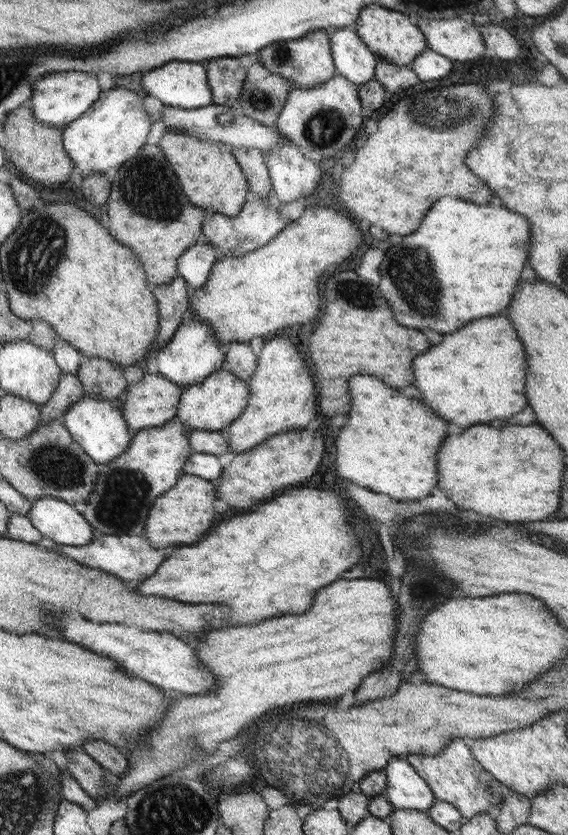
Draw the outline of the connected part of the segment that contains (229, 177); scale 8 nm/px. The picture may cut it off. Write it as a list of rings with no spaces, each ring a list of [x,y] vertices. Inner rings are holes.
[[[168,129],[160,144],[164,156],[174,166],[174,172],[184,188],[188,200],[198,208],[212,210],[224,216],[236,216],[246,202],[249,187],[245,173],[229,148],[219,144],[208,144],[204,140],[190,136],[184,131]]]

